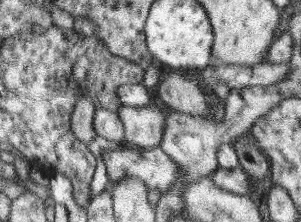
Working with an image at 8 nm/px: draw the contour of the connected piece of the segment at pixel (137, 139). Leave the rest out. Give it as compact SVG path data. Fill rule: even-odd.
M122 106L117 111L124 127L124 144L135 148L158 147L167 118L162 106Z

